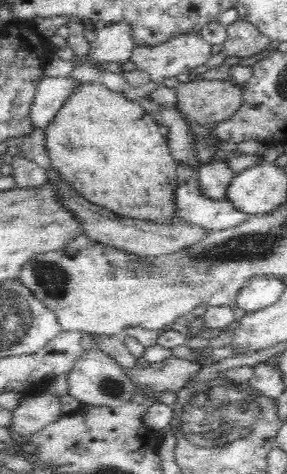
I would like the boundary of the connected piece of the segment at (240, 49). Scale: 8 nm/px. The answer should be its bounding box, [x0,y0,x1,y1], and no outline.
[223,18,270,58]

